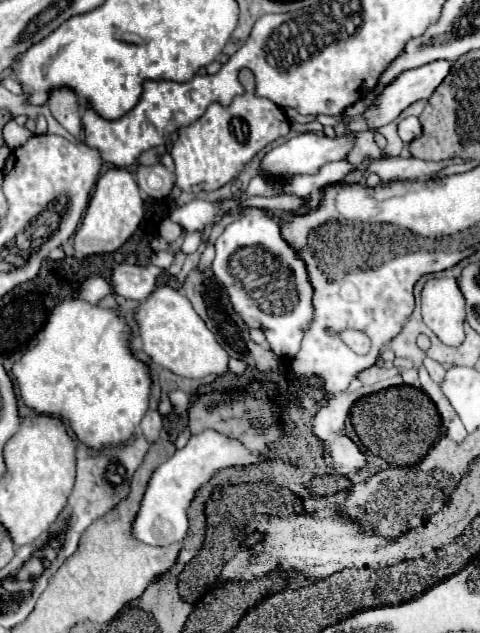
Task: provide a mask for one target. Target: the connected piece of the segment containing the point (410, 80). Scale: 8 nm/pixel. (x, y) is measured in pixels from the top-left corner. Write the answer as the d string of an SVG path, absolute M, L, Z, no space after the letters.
M432 61L424 67L404 71L396 83L390 83L380 91L376 97L376 103L366 109L368 125L372 129L386 125L394 121L406 107L420 99L430 99L430 95L436 91L436 87L444 81L444 77L452 69L452 61Z

